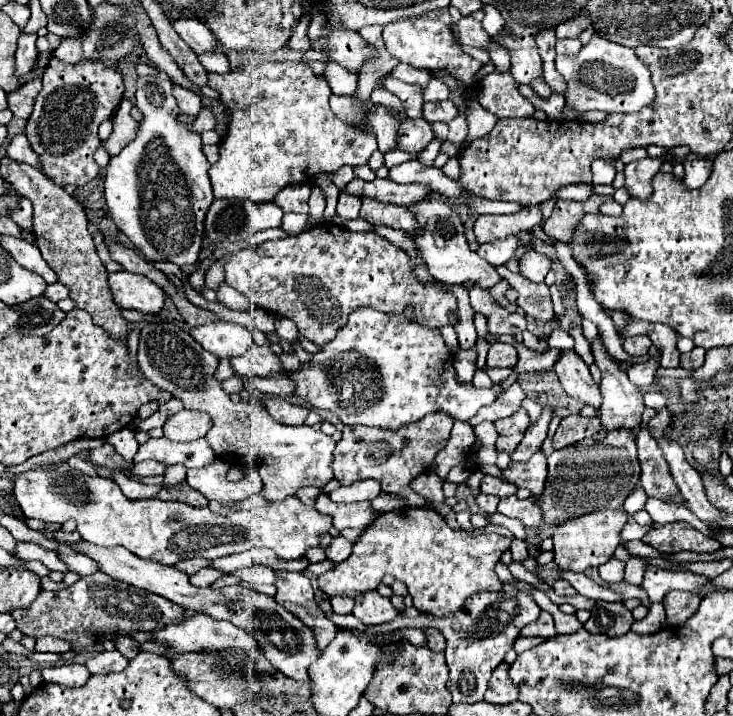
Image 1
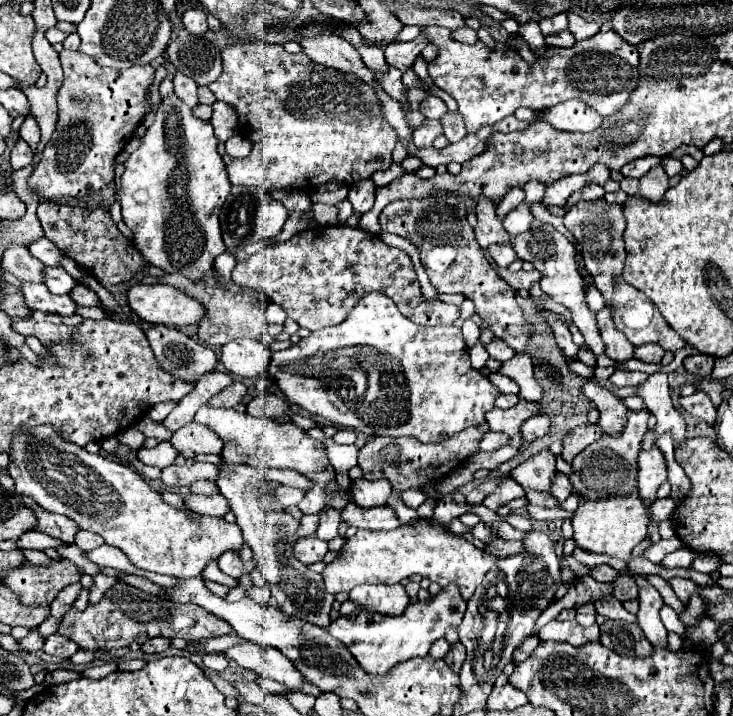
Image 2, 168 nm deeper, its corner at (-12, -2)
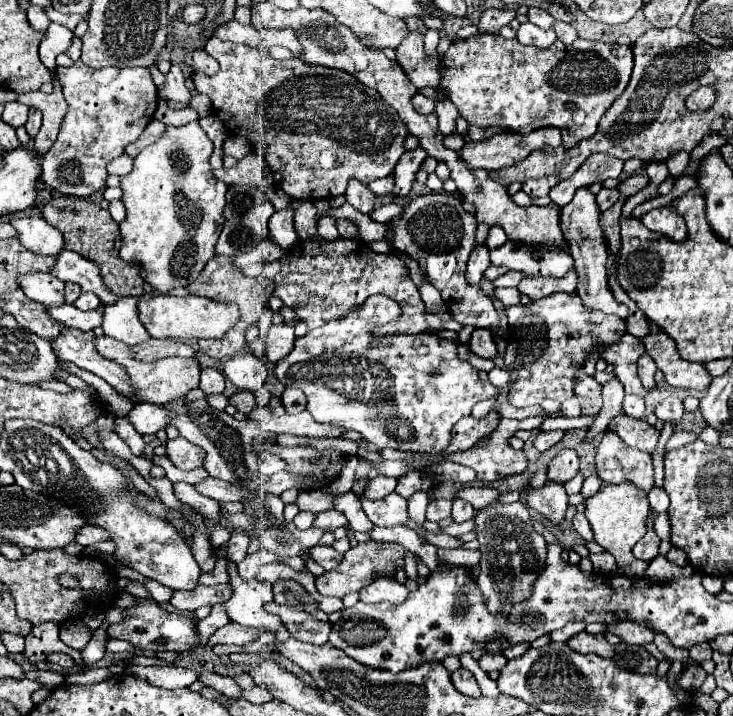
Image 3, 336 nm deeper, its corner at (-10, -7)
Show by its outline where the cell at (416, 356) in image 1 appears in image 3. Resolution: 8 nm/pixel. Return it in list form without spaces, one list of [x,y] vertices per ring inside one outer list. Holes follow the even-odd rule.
[[[372,295],[362,305],[356,305],[346,317],[298,337],[292,353],[276,363],[274,375],[282,385],[304,391],[308,401],[306,409],[318,423],[358,431],[366,443],[374,443],[380,449],[392,447],[438,455],[450,445],[452,427],[462,417],[468,417],[476,403],[498,399],[500,389],[478,377],[478,369],[458,355],[458,343],[454,339],[444,339],[438,333],[376,335],[372,331],[380,325],[398,321],[400,313],[398,303],[390,297]]]

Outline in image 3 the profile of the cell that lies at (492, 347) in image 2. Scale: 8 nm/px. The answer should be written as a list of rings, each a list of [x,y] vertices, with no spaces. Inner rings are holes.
[[[476,329],[476,331],[472,333],[470,349],[472,349],[478,357],[484,357],[484,359],[494,359],[494,357],[498,355],[498,345],[496,345],[496,341],[494,341],[492,331],[488,331],[488,329]]]

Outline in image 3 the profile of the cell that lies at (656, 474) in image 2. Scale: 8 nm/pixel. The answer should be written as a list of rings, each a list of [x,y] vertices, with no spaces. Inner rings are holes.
[[[676,431],[672,437],[670,437],[670,441],[666,443],[666,453],[668,451],[672,451],[672,449],[676,449],[676,447],[682,447],[684,443],[690,443],[690,441],[696,441],[696,433],[688,433],[688,431]]]

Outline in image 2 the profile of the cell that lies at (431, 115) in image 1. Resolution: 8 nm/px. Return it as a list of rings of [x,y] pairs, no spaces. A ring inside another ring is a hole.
[[[426,96],[422,102],[420,102],[420,112],[426,116],[426,118],[440,118],[442,114],[446,114],[448,112],[448,108],[446,108],[446,104],[440,100],[440,98],[436,98],[436,96]]]

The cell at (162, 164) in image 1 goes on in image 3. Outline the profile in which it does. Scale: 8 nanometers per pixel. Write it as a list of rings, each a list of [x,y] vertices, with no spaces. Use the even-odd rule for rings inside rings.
[[[198,121],[182,127],[170,125],[156,143],[134,157],[134,169],[120,177],[126,207],[126,219],[120,223],[120,255],[124,261],[136,263],[144,281],[158,293],[186,287],[216,255],[214,245],[228,187],[212,173],[212,151],[214,145]]]

